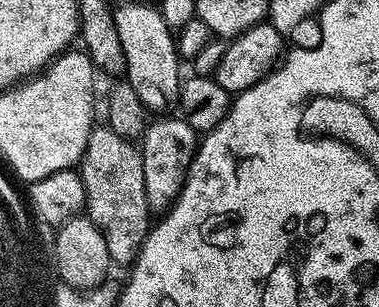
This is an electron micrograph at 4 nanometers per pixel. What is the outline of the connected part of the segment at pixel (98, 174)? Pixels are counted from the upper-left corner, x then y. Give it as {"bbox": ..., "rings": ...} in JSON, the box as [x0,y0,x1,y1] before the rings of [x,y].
{"bbox":[79,127,152,266],"rings":[[[107,127],[95,128],[79,168],[86,193],[86,215],[104,237],[111,262],[131,266],[152,226],[152,212],[144,192],[144,169],[139,148]]]}

